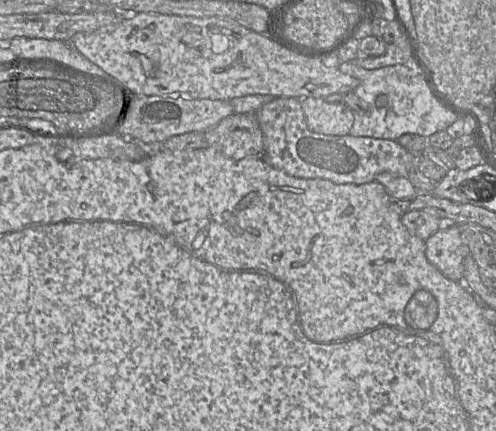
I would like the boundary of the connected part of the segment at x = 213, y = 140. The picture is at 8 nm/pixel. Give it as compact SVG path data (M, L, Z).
M255 113L232 114L205 132L207 147L213 147L225 156L240 160L261 156L264 150L263 133Z

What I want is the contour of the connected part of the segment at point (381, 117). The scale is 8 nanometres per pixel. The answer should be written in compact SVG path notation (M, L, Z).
M339 54L331 62L323 59L327 66L337 66L343 73L359 80L359 85L354 90L355 94L370 105L370 111L365 114L354 112L354 123L349 132L356 137L373 137L379 139L397 140L407 133L429 137L430 135L446 130L458 117L450 110L444 108L431 94L419 70L411 63L385 66L377 69L366 69L355 62L341 62Z

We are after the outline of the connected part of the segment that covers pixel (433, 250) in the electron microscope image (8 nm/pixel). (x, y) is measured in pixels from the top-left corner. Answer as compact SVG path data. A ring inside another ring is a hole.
M444 223L425 240L429 262L450 280L463 282L463 260L470 253L457 224Z

